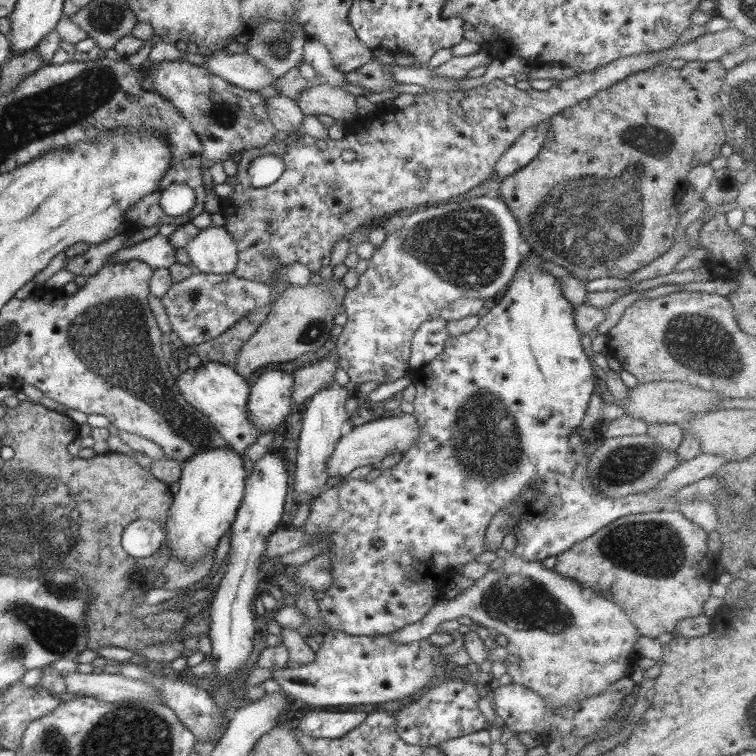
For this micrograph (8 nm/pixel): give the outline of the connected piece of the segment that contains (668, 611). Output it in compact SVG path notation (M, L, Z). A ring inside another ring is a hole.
M676 510L631 514L613 520L585 540L574 542L571 548L556 556L552 570L559 576L575 580L578 585L599 592L599 596L613 604L619 604L641 637L656 638L669 632L674 638L680 638L679 632L675 632L675 623L703 614L703 603L711 595L710 583L716 575L715 557L707 549L706 540L706 532Z

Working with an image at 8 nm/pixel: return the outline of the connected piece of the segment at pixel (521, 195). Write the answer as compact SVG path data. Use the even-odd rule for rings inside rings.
M697 60L685 61L678 69L667 66L666 63L639 70L635 74L625 76L623 80L601 88L591 98L575 103L563 109L560 113L549 117L547 138L539 149L537 156L515 173L498 180L499 197L509 209L509 213L516 217L521 225L520 238L522 245L529 252L535 254L541 261L552 262L569 273L572 278L587 283L595 278L611 277L627 280L631 273L662 256L674 244L676 236L675 226L679 222L676 206L680 203L684 192L689 189L687 174L699 164L708 164L713 158L720 156L720 147L724 143L723 126L720 114L723 104L719 100L719 89L724 81L726 70L718 61L701 62Z

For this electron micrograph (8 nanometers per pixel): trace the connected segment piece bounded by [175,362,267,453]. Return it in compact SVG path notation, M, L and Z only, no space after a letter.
M205 362L193 369L181 367L180 371L175 380L179 394L185 402L207 417L209 426L213 427L224 441L227 441L227 445L235 453L247 450L248 446L255 443L259 436L267 434L267 432L257 430L247 420L245 407L249 398L249 387L246 379L235 373L233 366Z

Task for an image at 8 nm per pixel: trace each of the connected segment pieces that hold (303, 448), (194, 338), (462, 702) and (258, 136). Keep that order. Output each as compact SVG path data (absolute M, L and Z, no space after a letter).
M331 381L323 385L319 391L315 392L309 399L302 415L301 429L297 438L297 450L295 458L295 473L293 480L294 492L310 493L312 496L303 503L311 503L319 494L323 493L326 486L325 461L333 454L337 441L346 429L347 413L345 413L345 400L351 396L352 387L350 385L341 386L336 381Z
M193 273L172 283L160 299L169 324L185 347L195 346L225 332L257 307L270 304L269 286L227 274Z
M459 678L443 679L440 684L420 692L407 706L395 706L395 733L407 745L438 747L447 740L483 730L485 719L476 705L479 698L473 684L464 683Z
M137 59L142 62L147 75L143 77L141 88L159 92L173 108L179 111L179 114L190 122L191 128L197 135L199 142L203 148L201 151L202 166L208 169L211 164L225 159L237 158L237 154L255 147L262 147L273 140L273 136L277 134L269 116L267 116L267 98L263 98L255 91L246 91L237 88L233 84L210 74L202 66L197 66L181 59L171 61L163 61L161 63L148 63L146 59Z

